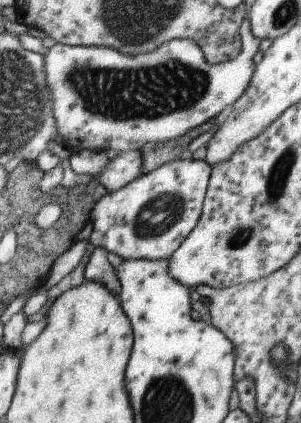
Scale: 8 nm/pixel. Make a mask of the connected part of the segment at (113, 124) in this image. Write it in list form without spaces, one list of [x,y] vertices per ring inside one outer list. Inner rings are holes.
[[[247,19],[241,23],[240,30],[243,34],[242,51],[235,59],[217,64],[208,63],[202,48],[193,40],[186,38],[167,41],[167,43],[163,43],[161,47],[157,47],[155,51],[149,51],[149,53],[143,53],[143,55],[137,55],[137,57],[120,53],[109,47],[105,49],[105,47],[101,46],[73,47],[57,43],[53,47],[46,49],[45,53],[43,53],[45,83],[47,83],[47,87],[51,90],[51,109],[54,111],[54,124],[55,127],[57,127],[59,137],[63,139],[63,143],[65,143],[73,154],[85,149],[104,152],[107,149],[112,149],[118,153],[125,151],[141,151],[147,143],[166,143],[173,141],[173,139],[182,138],[191,129],[195,129],[195,127],[199,127],[199,125],[203,125],[203,123],[207,123],[207,121],[211,121],[213,118],[221,118],[235,104],[235,101],[244,95],[246,87],[249,87],[249,83],[251,83],[251,79],[256,69],[253,58],[255,57],[255,54],[259,52],[261,40],[253,35],[251,25]]]

